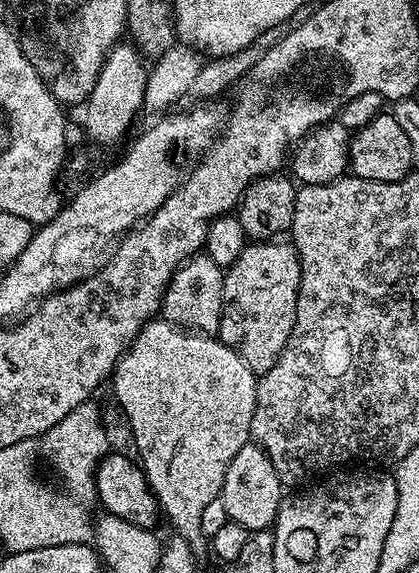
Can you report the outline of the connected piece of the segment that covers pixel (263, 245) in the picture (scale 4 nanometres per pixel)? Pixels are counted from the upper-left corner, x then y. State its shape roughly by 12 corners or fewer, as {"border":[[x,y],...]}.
{"border":[[247,243],[222,277],[217,335],[255,374],[294,329],[298,249]]}

